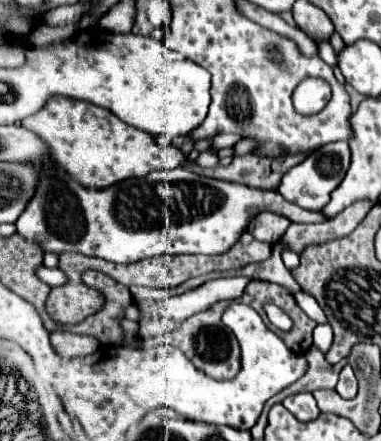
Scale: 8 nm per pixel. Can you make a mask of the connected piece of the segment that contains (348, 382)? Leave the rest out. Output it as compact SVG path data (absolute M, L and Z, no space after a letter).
M344 365L344 369L340 371L340 381L336 385L336 391L338 391L338 395L342 399L356 397L356 393L358 393L358 381L356 381L354 371L352 371L350 365Z

